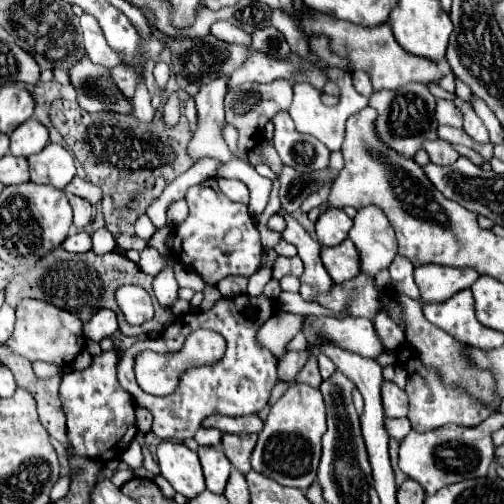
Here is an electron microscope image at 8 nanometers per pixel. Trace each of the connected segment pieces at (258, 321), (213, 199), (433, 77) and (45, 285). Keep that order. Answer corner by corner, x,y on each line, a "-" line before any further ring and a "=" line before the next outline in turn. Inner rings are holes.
264,293
260,297
250,297
250,295
234,295
234,297
220,297
216,305
210,311
194,311
178,317
164,333
156,339
146,339
134,343
130,349
120,353
120,363
118,363
118,381
124,389
132,393
138,405
146,407
154,415
154,425
152,431
162,437
162,439
178,439
184,441
186,437
194,437
194,433
200,429
200,423
216,413
222,415
248,415
248,413
258,413
268,405
268,397
272,387
276,385
276,363
278,359
266,349
256,343
256,331
264,325
264,315
258,305
272,305
272,315
274,315
274,299
266,297
-
198,327
206,327
212,331
218,331
226,339
226,355
220,363
210,365
210,367
196,367
186,371
182,375
182,381
178,389
170,395
156,397
150,393
144,393
136,379
134,379
134,357
144,351
178,351
184,343
184,339
=
208,179
196,187
190,187
186,193
186,203
190,207
190,213
182,223
174,227
172,255
184,267
194,269
202,277
204,285
216,287
218,281
228,275
250,277
260,269
264,247
246,205
230,201
218,189
216,179
=
302,13
302,19
304,19
304,33
306,35
328,35
332,39
332,49
346,57
352,65
352,69
364,69
370,73
370,81
372,81
372,87
376,91
382,91
382,89
396,89
396,87
402,87
402,85
408,85
408,83
438,83
444,73
440,71
438,63
432,63
430,59
418,59
418,55
408,55
398,43
396,39
392,37
392,31
388,27
388,23
382,23
382,25
376,25
376,27
364,27
364,25
354,25
354,23
348,23
348,21
340,21
340,19
334,19
326,13
=
58,247
52,253
48,253
44,259
40,259
34,269
22,275
16,275
6,285
6,303
10,307
16,307
20,299
34,297
34,299
52,303
60,309
66,309
74,313
82,323
86,323
92,319
92,315
98,309
104,309
104,307
118,313
118,307
114,307
114,291
120,285
128,285
128,283
140,285
152,295
152,275
146,275
126,255
120,255
116,251
110,251
108,255
96,255
94,251
76,255

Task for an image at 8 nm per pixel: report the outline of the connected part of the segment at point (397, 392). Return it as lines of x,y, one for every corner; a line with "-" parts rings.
384,381
382,403
384,403
386,417
406,417
406,413
408,413
408,397
406,397
404,389
400,389
392,381

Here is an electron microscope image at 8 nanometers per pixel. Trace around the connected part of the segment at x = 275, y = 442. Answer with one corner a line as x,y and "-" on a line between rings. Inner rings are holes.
294,383
270,407
264,429
252,451
252,469
286,487
306,491
314,479
320,461
320,439
326,433
326,409
322,393
310,385

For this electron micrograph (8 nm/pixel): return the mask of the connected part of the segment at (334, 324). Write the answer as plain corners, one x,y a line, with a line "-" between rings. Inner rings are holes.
304,317
304,333
312,347
314,337
324,337
348,351
360,353
364,357
380,357
384,345
374,329
374,323
364,317

